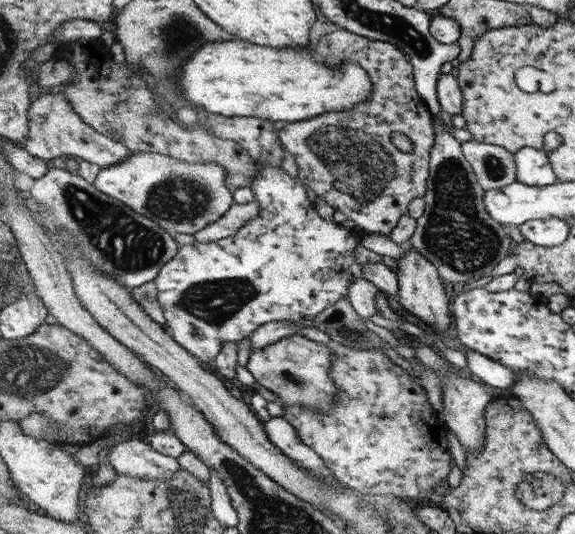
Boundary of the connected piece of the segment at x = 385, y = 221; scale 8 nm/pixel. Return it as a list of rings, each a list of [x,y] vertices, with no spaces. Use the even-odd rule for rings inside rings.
[[[346,30],[326,34],[318,40],[313,55],[316,62],[326,63],[328,68],[338,70],[344,62],[356,62],[364,68],[373,82],[373,96],[363,100],[350,110],[341,110],[338,114],[322,114],[308,120],[286,123],[279,131],[280,142],[294,156],[298,167],[301,184],[314,190],[329,204],[342,212],[344,219],[354,220],[357,229],[363,233],[387,235],[399,224],[399,218],[407,213],[408,204],[414,198],[422,198],[427,192],[427,178],[430,176],[430,154],[434,145],[432,118],[426,108],[426,101],[421,97],[415,85],[412,64],[400,49],[388,42],[368,39]],[[399,132],[410,139],[414,147],[412,152],[402,152],[392,144],[390,135]]]

